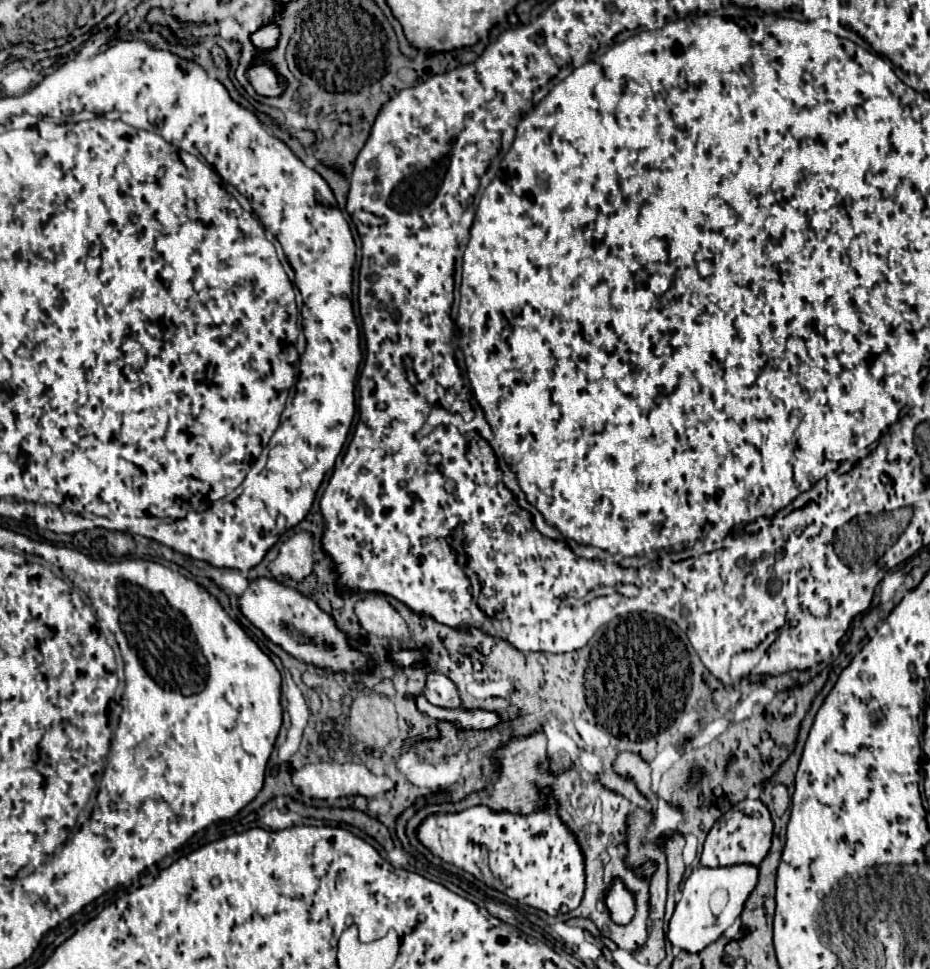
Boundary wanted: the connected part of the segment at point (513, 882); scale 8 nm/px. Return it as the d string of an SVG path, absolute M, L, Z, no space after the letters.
M544 787L540 793L548 795L546 805L528 815L474 805L456 813L428 815L418 825L416 837L432 855L472 873L510 899L548 915L564 915L582 901L586 887L584 855L578 839L566 831L568 825L560 819L558 803L550 795L550 789Z

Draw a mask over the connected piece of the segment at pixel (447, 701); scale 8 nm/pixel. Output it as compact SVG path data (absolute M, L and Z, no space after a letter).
M430 671L426 675L426 687L424 695L432 705L446 707L446 709L458 709L460 707L460 697L456 691L456 685L442 673Z

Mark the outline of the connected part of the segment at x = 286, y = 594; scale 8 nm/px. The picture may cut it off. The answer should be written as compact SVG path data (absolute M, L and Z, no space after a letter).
M276 579L250 581L248 589L240 595L240 609L260 631L264 631L268 639L300 661L332 671L368 671L368 659L346 641L346 635L334 625L334 619L312 599L278 583Z

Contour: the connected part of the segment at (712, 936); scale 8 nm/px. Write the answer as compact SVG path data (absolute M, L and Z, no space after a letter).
M732 865L732 867L700 867L692 871L692 875L686 879L684 889L680 893L680 899L676 903L670 927L668 927L668 939L674 947L698 953L712 941L716 941L734 921L740 919L740 913L744 909L744 903L752 889L758 883L758 869L752 865Z

